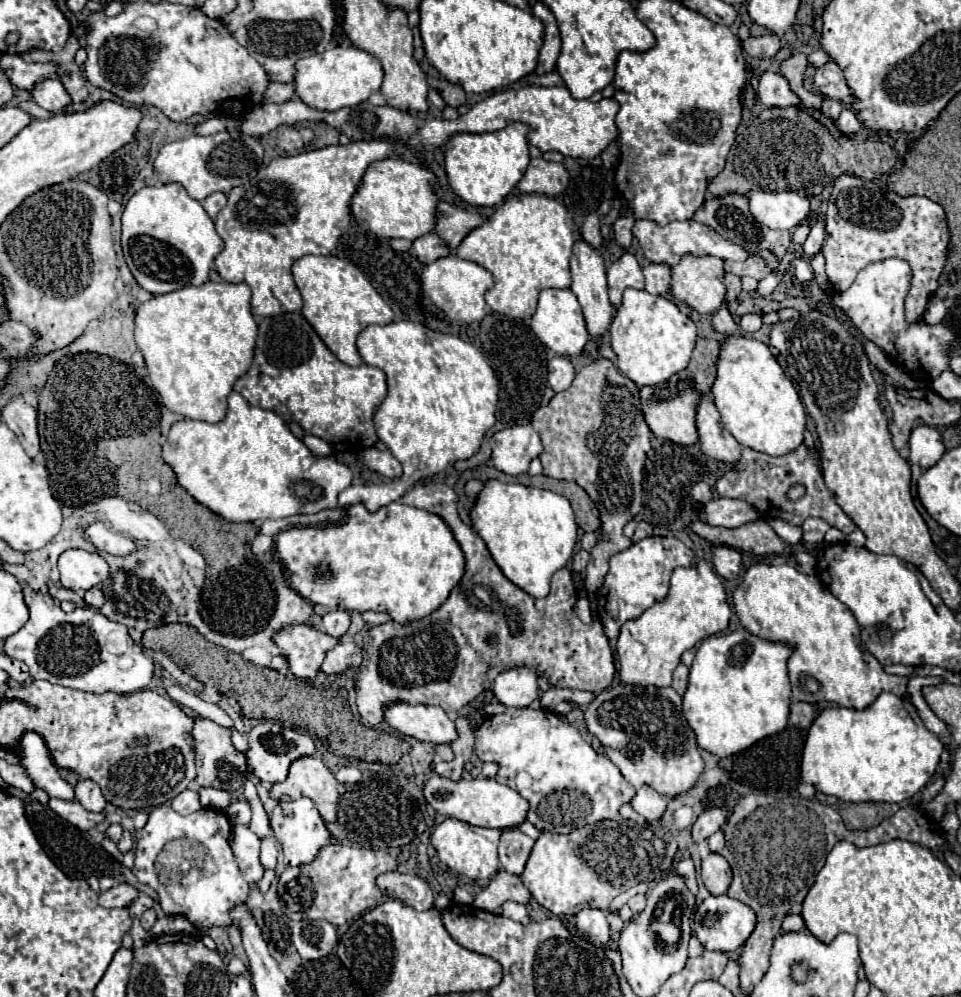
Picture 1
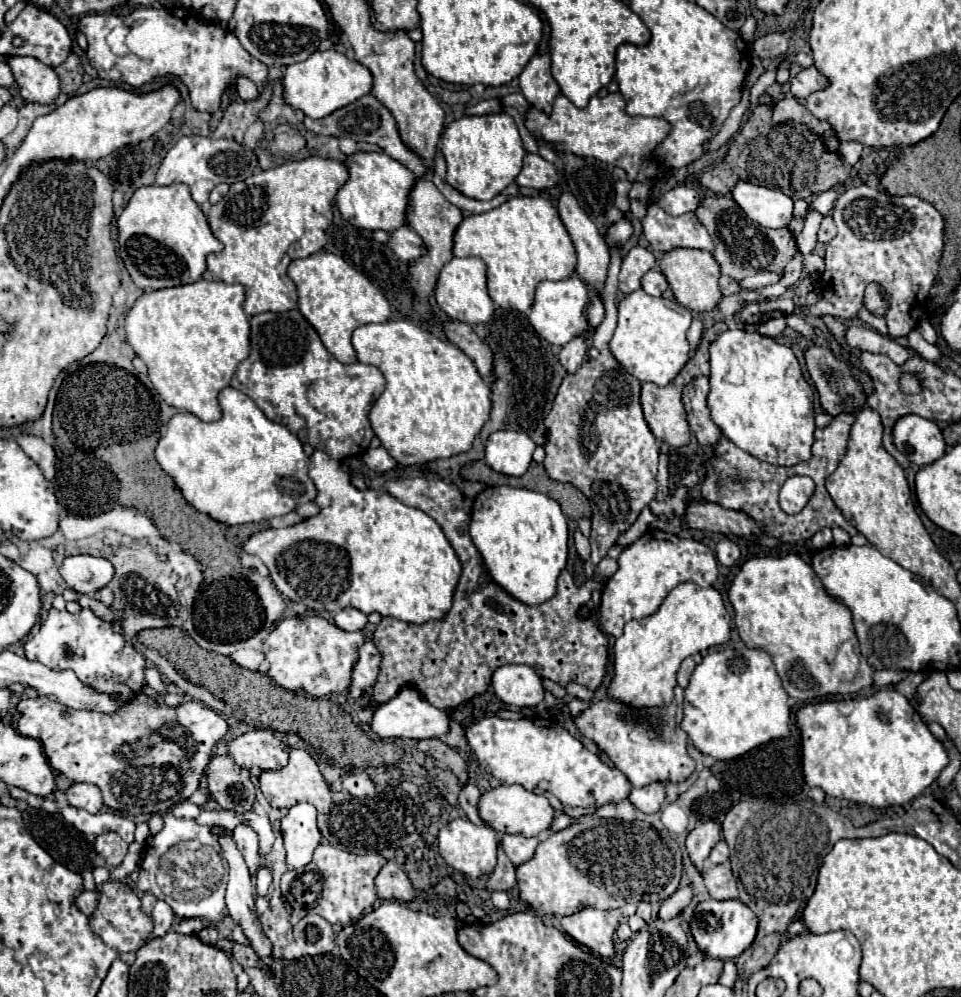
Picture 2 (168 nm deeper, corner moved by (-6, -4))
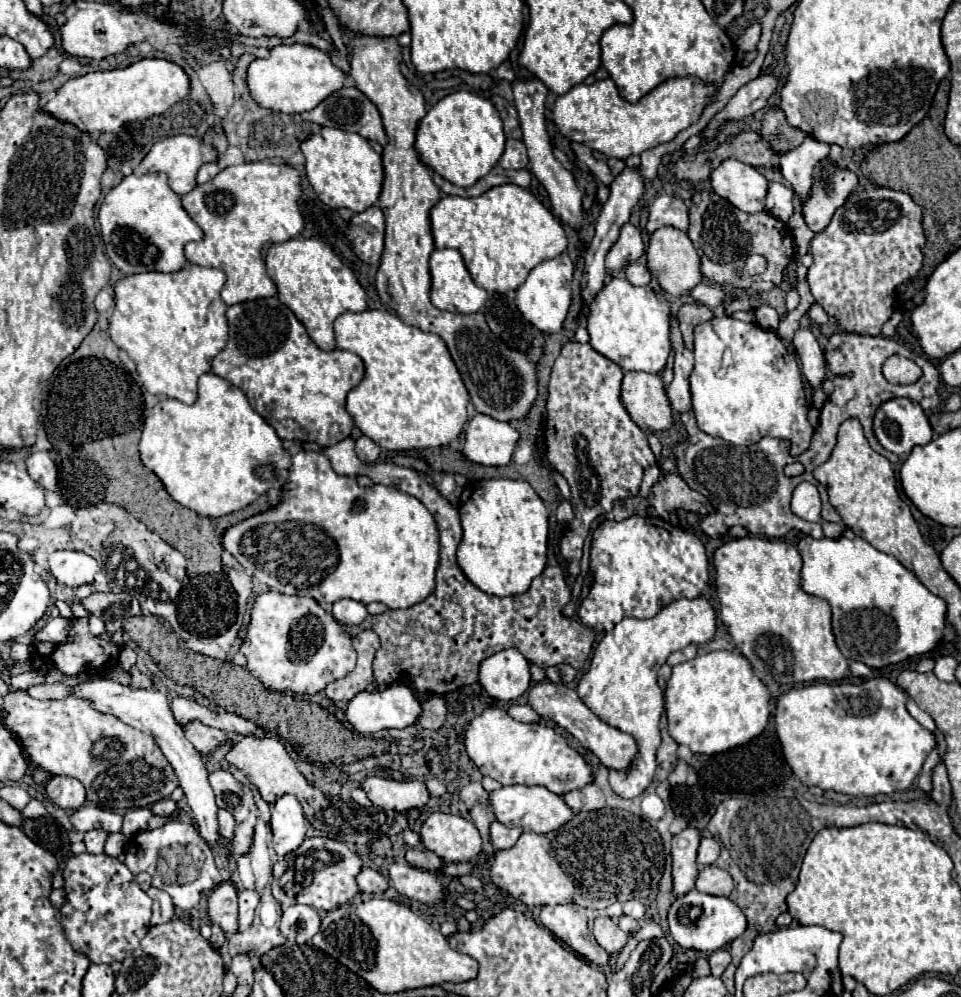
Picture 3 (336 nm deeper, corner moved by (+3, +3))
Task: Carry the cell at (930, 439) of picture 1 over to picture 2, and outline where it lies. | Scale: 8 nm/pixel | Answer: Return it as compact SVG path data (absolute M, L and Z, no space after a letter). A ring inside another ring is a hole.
M919 415L899 417L893 427L895 447L915 465L923 467L945 455L945 441L935 421Z

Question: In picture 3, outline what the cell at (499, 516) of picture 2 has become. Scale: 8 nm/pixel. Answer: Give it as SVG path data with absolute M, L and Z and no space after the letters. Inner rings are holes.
M476 480L464 486L458 510L464 530L458 548L458 564L466 578L486 594L500 598L524 594L530 588L532 580L546 568L548 552L548 510L534 488L524 480Z

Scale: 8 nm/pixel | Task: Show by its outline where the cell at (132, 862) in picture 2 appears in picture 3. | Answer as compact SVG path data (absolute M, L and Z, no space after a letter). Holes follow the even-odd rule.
M110 834L104 852L106 852L108 856L118 858L118 856L124 854L124 846L126 846L126 838L124 838L124 834Z

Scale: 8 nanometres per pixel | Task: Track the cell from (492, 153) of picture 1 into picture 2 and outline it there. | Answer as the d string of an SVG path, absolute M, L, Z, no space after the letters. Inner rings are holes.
M507 113L463 115L451 121L441 133L441 153L447 161L447 183L479 201L489 201L511 185L525 157L517 125Z

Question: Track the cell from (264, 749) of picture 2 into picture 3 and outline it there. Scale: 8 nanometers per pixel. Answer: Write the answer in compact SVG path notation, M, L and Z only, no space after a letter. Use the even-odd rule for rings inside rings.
M190 722L190 724L184 728L184 734L186 734L186 738L194 744L194 748L196 748L200 754L210 754L210 752L214 752L218 746L230 742L230 738L228 738L226 732L216 730L216 728L210 728L210 726L204 726L204 724L200 724L200 722Z

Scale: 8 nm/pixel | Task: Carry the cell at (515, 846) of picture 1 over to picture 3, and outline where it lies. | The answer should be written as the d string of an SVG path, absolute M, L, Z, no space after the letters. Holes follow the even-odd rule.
M496 820L490 824L490 836L492 836L492 844L496 850L512 848L518 842L518 838L522 836L522 832L524 832L522 828L506 828Z

